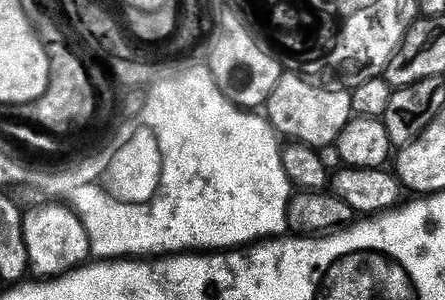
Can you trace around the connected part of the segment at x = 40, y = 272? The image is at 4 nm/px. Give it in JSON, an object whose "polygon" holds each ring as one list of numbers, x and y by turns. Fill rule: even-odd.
{"polygon":[[40,204,24,214,22,227,23,239,27,243,29,268,34,278,62,277,64,273,79,269,90,260,87,231,68,204]]}

